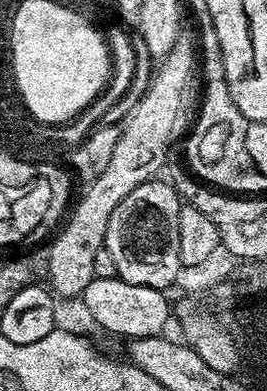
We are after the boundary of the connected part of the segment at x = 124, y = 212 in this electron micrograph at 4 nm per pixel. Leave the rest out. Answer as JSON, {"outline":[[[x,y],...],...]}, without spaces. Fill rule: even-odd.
{"outline":[[[155,177],[150,182],[132,189],[116,213],[108,221],[105,249],[112,255],[118,270],[117,278],[132,285],[167,289],[183,270],[180,261],[180,209],[184,205],[169,182]]]}

